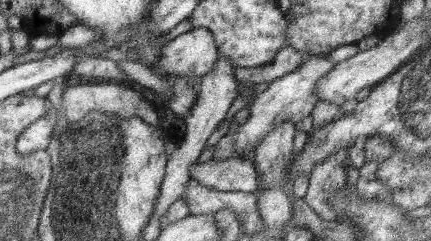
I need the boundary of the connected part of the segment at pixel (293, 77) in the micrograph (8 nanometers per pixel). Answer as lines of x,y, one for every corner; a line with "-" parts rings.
328,55
309,56
309,60
305,61
297,71
269,83
269,88
261,92
257,96
257,100
253,100
253,104
250,104
251,106
248,108
249,118
245,120
245,124
241,124
239,132
232,137
234,140
234,152
236,152
235,156
240,158
244,156
242,152
248,146
257,146
267,136
267,133
271,132
271,129
275,129
275,127
279,127
283,123
296,125
304,118
313,115
314,108
319,103
319,99
315,95
315,86
317,86
319,80
337,66
337,64
328,60

